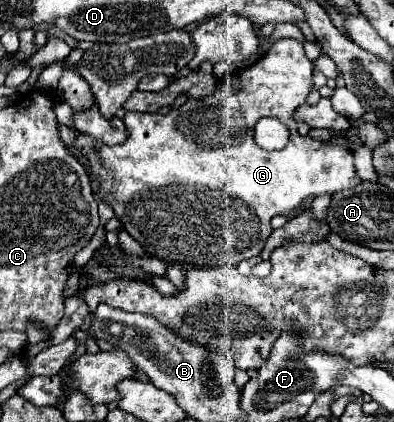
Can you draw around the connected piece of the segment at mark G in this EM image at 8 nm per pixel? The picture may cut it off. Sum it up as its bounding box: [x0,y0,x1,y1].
[73,39,361,269]

